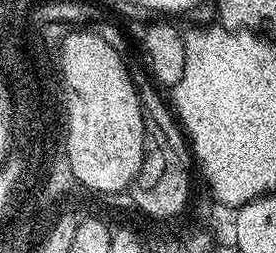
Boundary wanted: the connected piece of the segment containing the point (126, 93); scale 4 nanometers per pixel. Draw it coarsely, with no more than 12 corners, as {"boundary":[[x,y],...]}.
{"boundary":[[72,37],[70,159],[83,190],[133,185],[146,118],[101,39]]}

